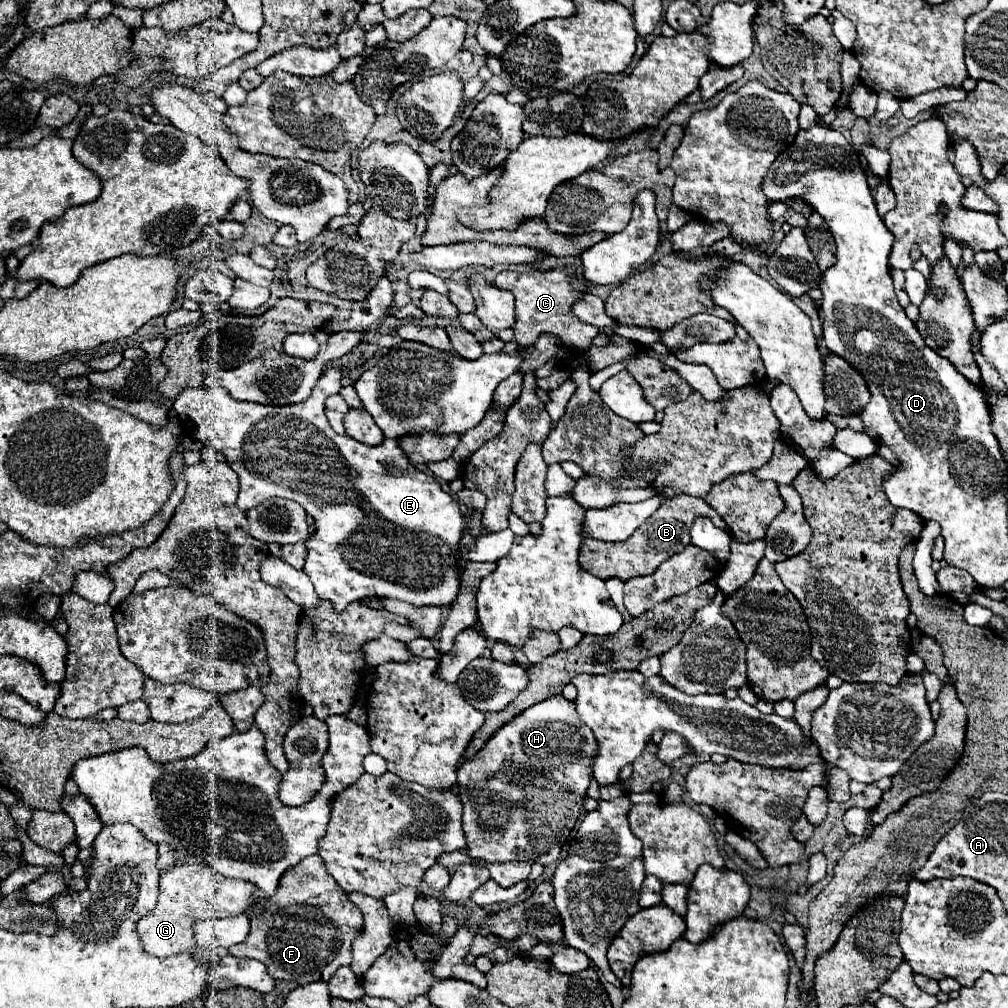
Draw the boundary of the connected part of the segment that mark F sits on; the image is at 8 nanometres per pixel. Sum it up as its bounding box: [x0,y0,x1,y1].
[229,854,363,984]

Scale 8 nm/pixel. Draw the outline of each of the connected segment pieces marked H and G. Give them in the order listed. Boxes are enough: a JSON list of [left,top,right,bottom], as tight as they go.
[[457,696,595,866],[137,864,255,958]]

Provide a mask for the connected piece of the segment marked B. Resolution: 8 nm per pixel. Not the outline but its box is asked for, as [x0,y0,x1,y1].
[581,494,727,582]

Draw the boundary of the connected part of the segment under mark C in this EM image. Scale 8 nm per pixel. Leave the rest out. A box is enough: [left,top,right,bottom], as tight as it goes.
[495,266,599,352]

